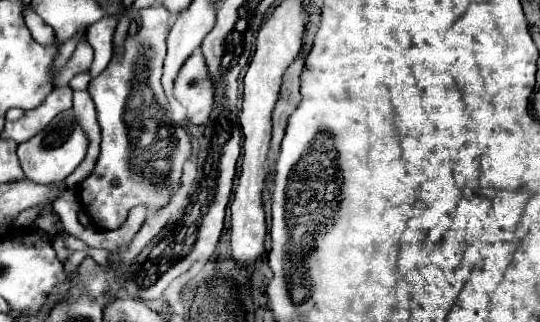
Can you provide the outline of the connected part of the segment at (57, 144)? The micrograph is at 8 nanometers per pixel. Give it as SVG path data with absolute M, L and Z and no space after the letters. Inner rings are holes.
M64 110L38 136L34 136L28 142L22 142L18 146L18 158L20 158L24 176L36 184L64 182L66 176L70 176L74 172L74 168L84 160L88 144L90 144L90 140L86 136L84 128L80 126L74 110Z

